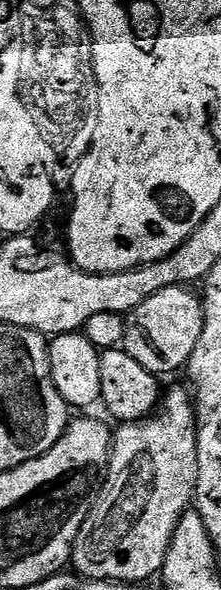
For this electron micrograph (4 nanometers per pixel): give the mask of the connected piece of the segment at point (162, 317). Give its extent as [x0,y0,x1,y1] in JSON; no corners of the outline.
[123,286,205,376]

